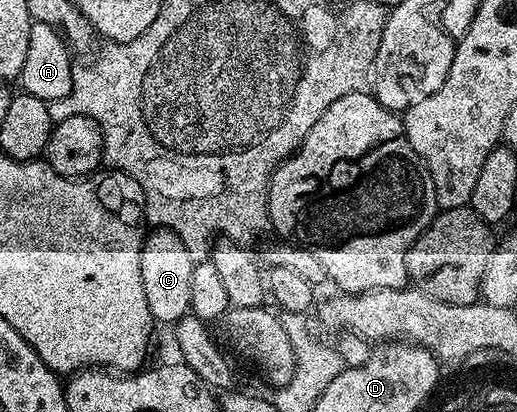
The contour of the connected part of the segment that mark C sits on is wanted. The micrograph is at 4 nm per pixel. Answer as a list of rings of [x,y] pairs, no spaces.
[[[162,226],[153,230],[146,234],[145,244],[141,246],[143,293],[147,293],[147,309],[151,309],[154,320],[158,324],[174,325],[191,311],[191,273],[195,260],[174,231]]]

